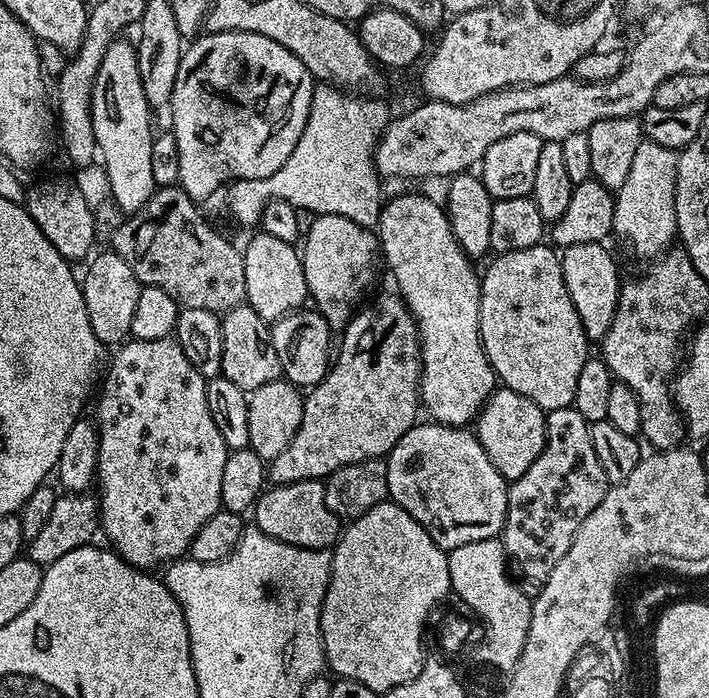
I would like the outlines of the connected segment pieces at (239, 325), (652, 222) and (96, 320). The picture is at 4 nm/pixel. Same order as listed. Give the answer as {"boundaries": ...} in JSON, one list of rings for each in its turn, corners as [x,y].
{"boundaries":[[[[246,302],[234,306],[223,313],[222,326],[222,375],[243,392],[252,393],[258,386],[266,386],[266,382],[274,382],[284,375],[282,362],[278,362],[278,354],[274,350],[274,338],[269,321],[264,320]]],[[[644,138],[641,139],[640,145],[638,146],[638,154],[634,154],[634,163],[630,165],[630,175],[626,177],[626,182],[622,182],[622,186],[615,193],[614,199],[616,201],[614,222],[612,223],[613,233],[622,235],[628,239],[628,244],[632,247],[632,252],[636,256],[652,256],[648,258],[656,258],[661,254],[668,251],[669,248],[673,247],[674,241],[677,239],[678,233],[676,231],[676,161],[678,159],[677,153],[673,149],[667,148],[666,146],[658,146],[658,142]]],[[[111,250],[96,254],[97,252],[87,261],[89,264],[84,276],[82,272],[86,314],[90,314],[90,330],[94,330],[94,338],[101,340],[105,346],[116,346],[129,339],[130,322],[134,318],[134,309],[138,306],[138,294],[142,285],[138,278],[134,278],[134,270],[126,266],[119,254]]]]}

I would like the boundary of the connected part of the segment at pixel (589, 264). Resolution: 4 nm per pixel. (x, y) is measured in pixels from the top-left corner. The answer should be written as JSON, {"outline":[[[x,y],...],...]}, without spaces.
{"outline":[[[582,242],[559,253],[562,278],[566,278],[566,290],[570,290],[570,302],[578,310],[578,318],[584,323],[584,333],[589,341],[603,341],[610,322],[614,322],[616,307],[620,301],[622,275],[616,269],[616,260],[604,249],[603,243]]]}

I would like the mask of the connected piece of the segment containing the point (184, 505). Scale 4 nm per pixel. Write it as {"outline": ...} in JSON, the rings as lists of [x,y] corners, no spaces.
{"outline":[[[174,338],[154,342],[129,339],[121,343],[113,352],[116,353],[113,356],[111,353],[106,364],[106,371],[102,376],[102,383],[98,388],[100,401],[96,404],[96,416],[94,415],[94,423],[100,434],[98,466],[96,467],[96,484],[98,489],[100,488],[100,492],[98,491],[99,527],[102,529],[102,536],[104,532],[105,538],[109,540],[107,543],[111,551],[122,557],[126,563],[132,564],[135,568],[156,570],[156,567],[159,569],[161,566],[171,564],[174,560],[187,557],[194,542],[194,534],[198,534],[198,530],[202,530],[202,526],[210,522],[212,515],[220,511],[222,470],[226,467],[226,458],[230,449],[226,446],[226,442],[222,442],[222,434],[218,434],[218,426],[214,426],[214,417],[210,414],[210,406],[206,402],[208,381],[192,365],[190,358],[186,358],[186,354],[182,352],[182,346]]]}

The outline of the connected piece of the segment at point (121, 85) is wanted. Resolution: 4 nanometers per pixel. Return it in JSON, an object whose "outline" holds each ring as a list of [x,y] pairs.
{"outline":[[[118,38],[108,47],[102,66],[98,66],[92,91],[92,125],[99,159],[104,159],[104,176],[108,179],[112,200],[124,214],[131,214],[146,206],[157,187],[150,166],[153,113],[144,97],[135,43],[124,39]]]}

